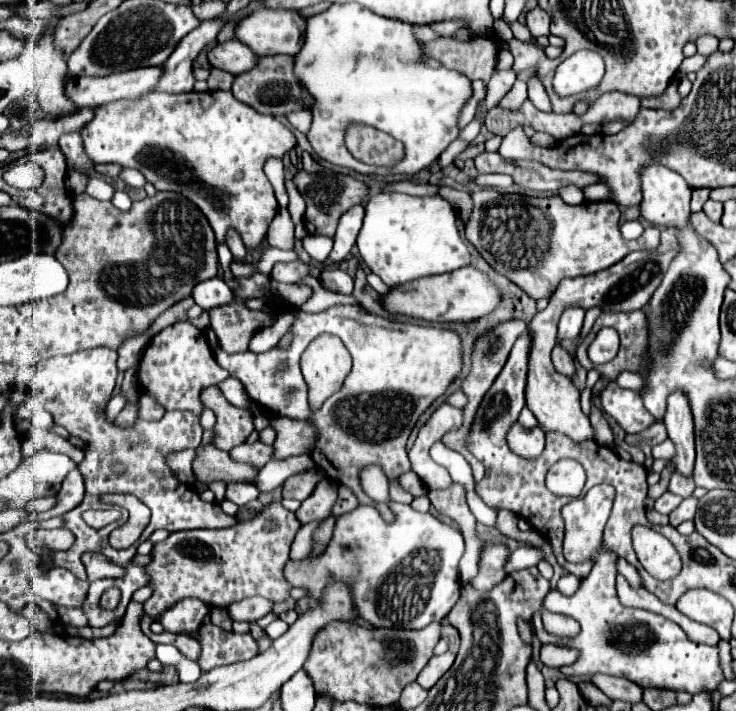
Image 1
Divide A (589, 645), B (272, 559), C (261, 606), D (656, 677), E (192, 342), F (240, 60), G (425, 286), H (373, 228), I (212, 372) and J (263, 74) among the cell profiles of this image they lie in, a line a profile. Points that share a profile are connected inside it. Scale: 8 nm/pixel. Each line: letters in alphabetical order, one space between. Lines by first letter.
A D
B
C
E I
F
G
H
J

